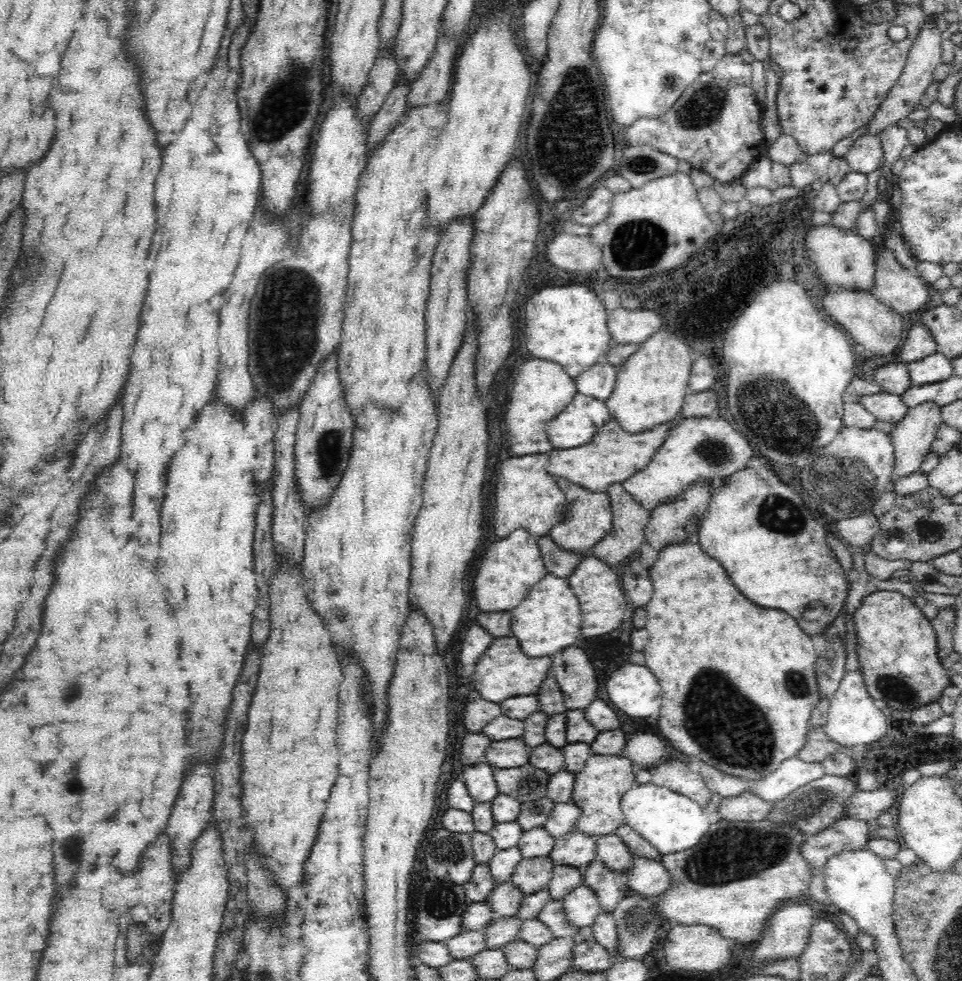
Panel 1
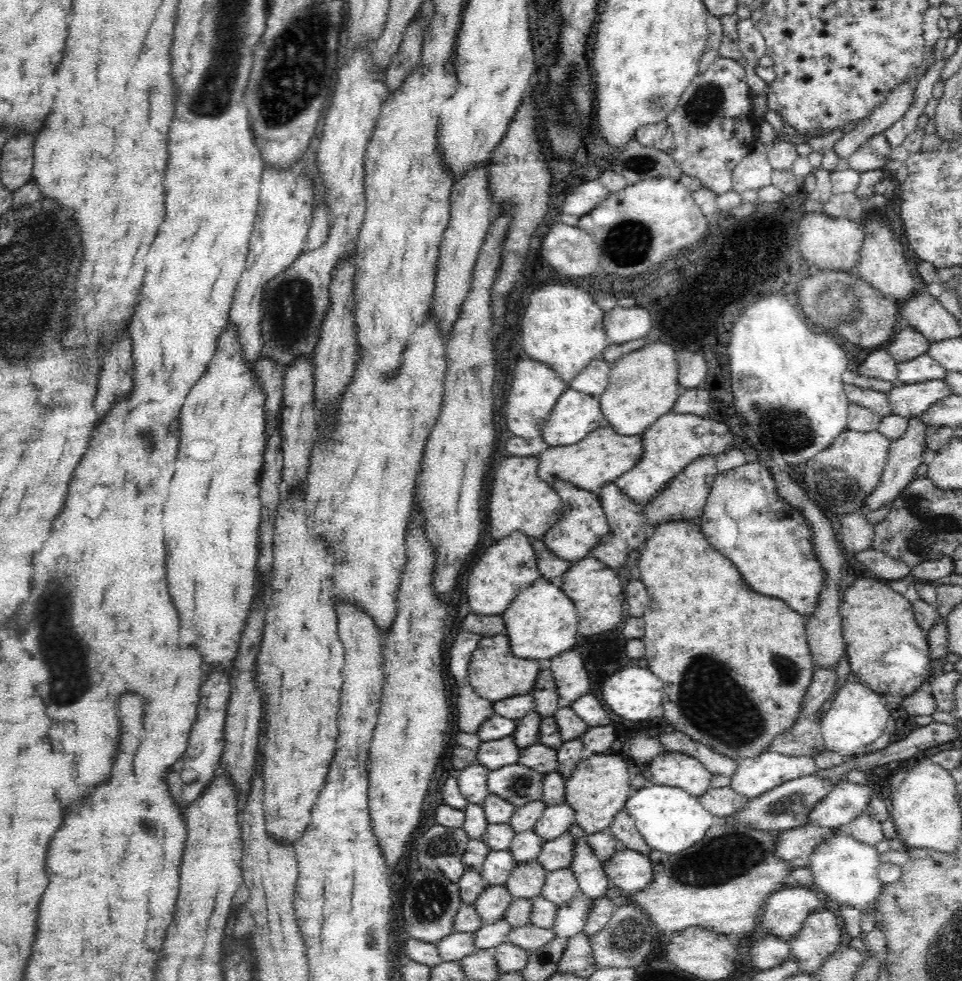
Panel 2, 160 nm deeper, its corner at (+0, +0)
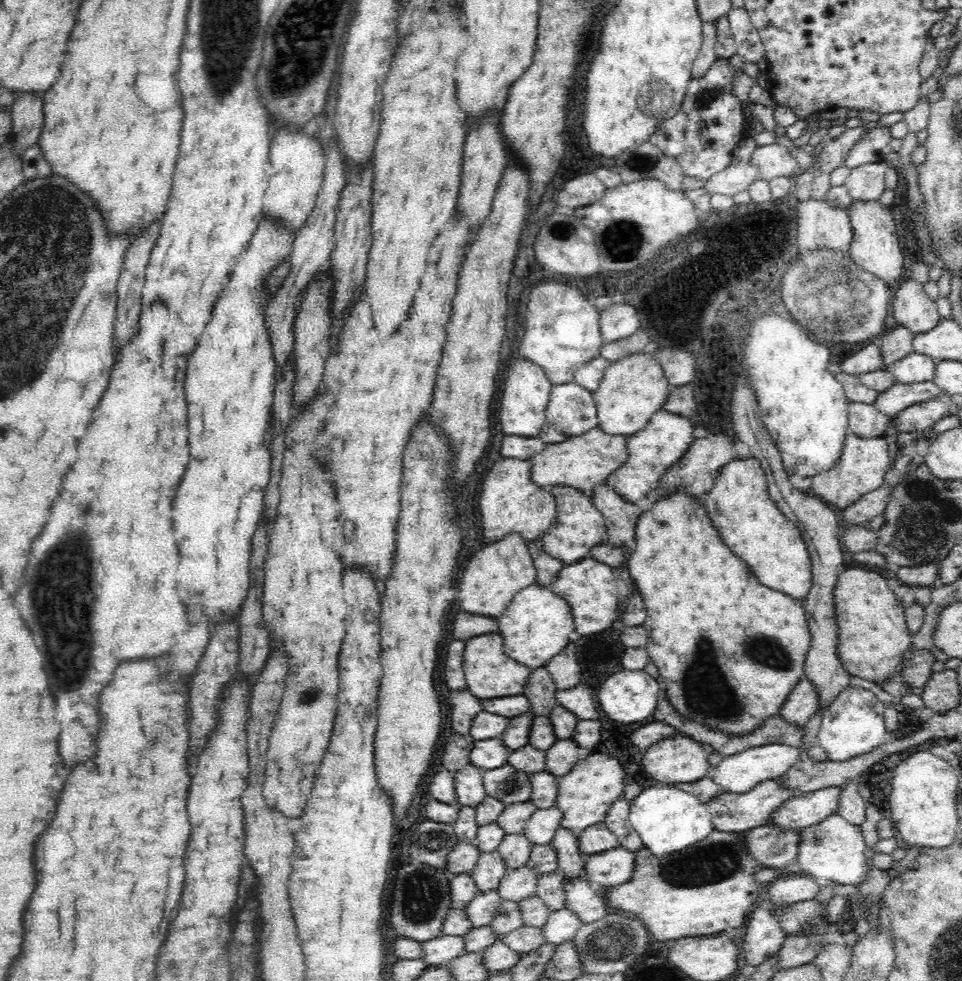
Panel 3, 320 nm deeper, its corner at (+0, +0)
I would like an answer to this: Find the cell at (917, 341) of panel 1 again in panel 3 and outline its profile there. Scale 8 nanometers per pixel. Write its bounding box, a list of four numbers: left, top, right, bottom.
[877,325,914,368]

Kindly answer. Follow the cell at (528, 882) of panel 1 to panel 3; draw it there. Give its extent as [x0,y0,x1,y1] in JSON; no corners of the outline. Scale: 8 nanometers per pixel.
[497,866,538,901]

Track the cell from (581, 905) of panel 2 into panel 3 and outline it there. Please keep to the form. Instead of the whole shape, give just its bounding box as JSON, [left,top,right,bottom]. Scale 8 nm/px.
[541,908,583,947]

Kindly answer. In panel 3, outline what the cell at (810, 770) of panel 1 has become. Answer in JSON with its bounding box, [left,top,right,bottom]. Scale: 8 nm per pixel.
[708,744,799,793]

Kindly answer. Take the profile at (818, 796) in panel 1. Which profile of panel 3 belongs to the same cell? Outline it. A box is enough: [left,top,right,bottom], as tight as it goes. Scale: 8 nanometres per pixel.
[706,779,800,834]

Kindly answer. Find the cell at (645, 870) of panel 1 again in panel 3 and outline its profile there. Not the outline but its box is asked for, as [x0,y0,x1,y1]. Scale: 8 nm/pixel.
[581,848,635,887]

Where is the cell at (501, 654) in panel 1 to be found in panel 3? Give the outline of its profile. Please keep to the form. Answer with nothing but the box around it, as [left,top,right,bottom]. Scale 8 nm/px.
[463,634,532,699]

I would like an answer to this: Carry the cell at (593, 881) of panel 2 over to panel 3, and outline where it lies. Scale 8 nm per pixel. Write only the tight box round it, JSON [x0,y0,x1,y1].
[552,827,586,878]

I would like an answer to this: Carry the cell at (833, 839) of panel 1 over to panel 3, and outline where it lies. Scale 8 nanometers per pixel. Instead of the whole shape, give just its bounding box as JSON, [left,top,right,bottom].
[744,824,800,870]

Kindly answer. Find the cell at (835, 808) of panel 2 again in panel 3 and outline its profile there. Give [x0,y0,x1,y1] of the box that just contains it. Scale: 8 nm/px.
[769,787,841,831]

